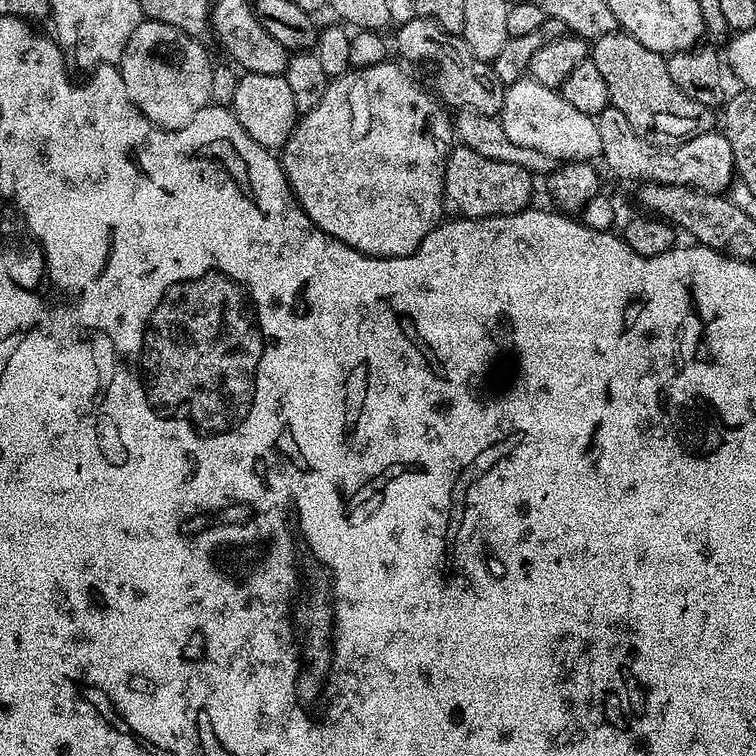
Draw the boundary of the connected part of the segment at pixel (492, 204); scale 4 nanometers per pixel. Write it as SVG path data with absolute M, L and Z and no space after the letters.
M463 146L447 153L444 162L444 211L461 220L481 220L487 216L509 216L523 212L533 203L534 176L514 162L494 162Z

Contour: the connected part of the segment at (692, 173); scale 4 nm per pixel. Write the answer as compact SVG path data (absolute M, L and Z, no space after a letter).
M607 107L595 117L599 140L602 142L600 156L604 164L616 176L635 182L658 182L696 188L699 192L723 193L733 183L734 165L730 142L723 131L713 130L706 134L698 134L698 138L690 138L675 146L653 146L647 144L626 122L622 110Z

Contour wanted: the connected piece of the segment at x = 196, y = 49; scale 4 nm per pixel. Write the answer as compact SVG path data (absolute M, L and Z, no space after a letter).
M147 18L141 19L140 25L130 34L130 42L126 42L126 50L119 62L122 82L126 82L126 94L130 94L130 102L139 110L149 124L166 132L179 132L198 114L198 110L212 104L210 98L210 78L214 67L214 60L208 57L206 49L200 45L201 41L194 36L188 36L174 26L166 26L166 22L158 22Z

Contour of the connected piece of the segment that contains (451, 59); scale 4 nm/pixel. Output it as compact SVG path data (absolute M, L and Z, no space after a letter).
M423 18L399 25L395 31L394 48L395 51L396 48L400 51L401 61L424 64L429 60L430 63L436 64L437 70L440 71L436 76L436 88L440 91L441 101L444 99L446 103L453 104L453 109L456 110L499 117L505 85L500 83L489 61L474 58L474 54L466 46L463 35L445 32L432 20Z

